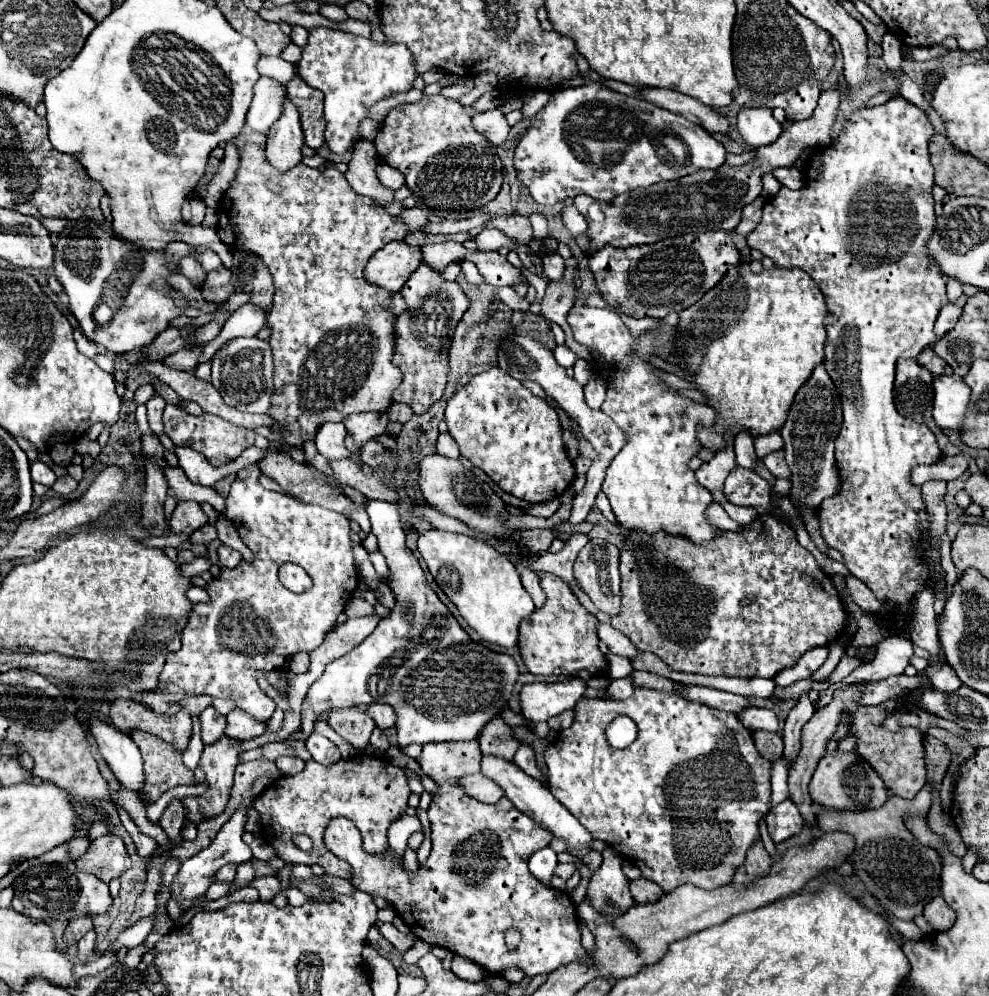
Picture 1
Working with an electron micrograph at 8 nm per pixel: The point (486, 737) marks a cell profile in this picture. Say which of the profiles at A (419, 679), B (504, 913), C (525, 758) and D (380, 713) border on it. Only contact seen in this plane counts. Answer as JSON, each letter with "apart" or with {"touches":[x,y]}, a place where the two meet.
{"A":{"touches":[487,724]},"B":{"touches":[479,747]},"C":{"touches":[515,751]},"D":"apart"}

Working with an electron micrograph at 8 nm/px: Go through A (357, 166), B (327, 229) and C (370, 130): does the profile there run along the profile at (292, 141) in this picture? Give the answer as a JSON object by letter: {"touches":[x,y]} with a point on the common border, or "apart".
{"A":"apart","B":{"touches":[276,167]},"C":"apart"}

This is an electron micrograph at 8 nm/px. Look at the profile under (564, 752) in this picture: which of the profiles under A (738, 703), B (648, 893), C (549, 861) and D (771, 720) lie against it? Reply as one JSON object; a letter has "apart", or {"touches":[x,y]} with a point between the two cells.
{"A":{"touches":[706,703]},"B":{"touches":[655,882]},"C":"apart","D":{"touches":[743,723]}}

